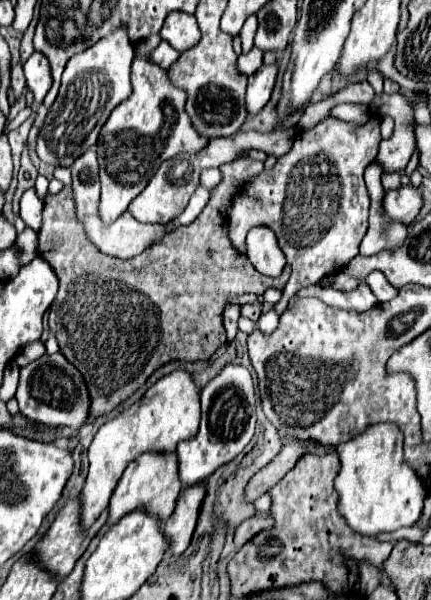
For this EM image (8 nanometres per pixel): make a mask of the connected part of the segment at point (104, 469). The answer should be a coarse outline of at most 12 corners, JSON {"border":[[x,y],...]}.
{"border":[[187,370],[157,380],[89,446],[89,528],[129,462],[199,428]]}

